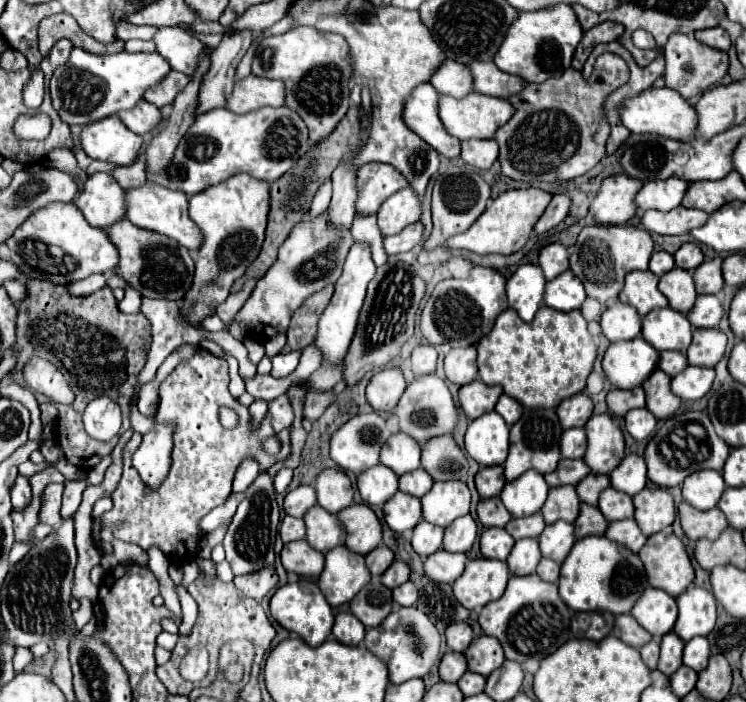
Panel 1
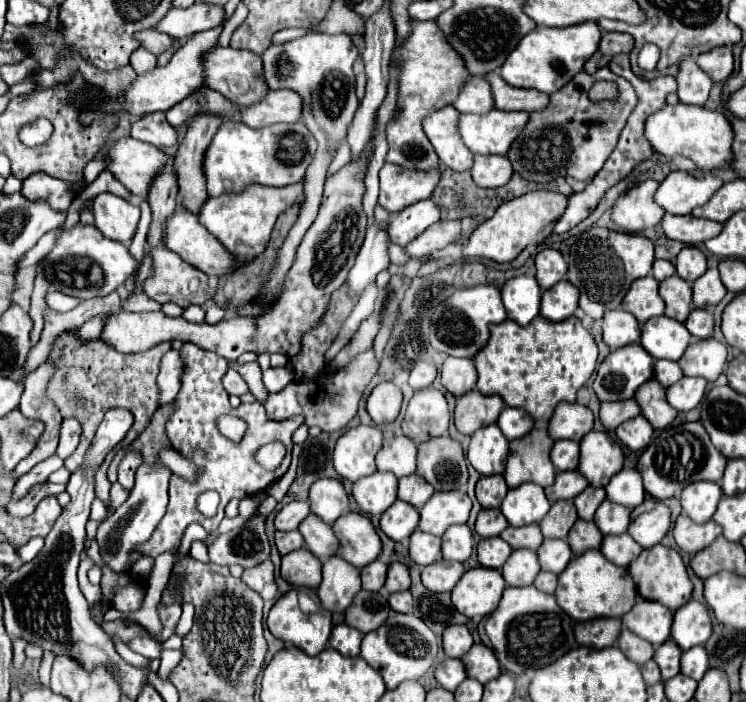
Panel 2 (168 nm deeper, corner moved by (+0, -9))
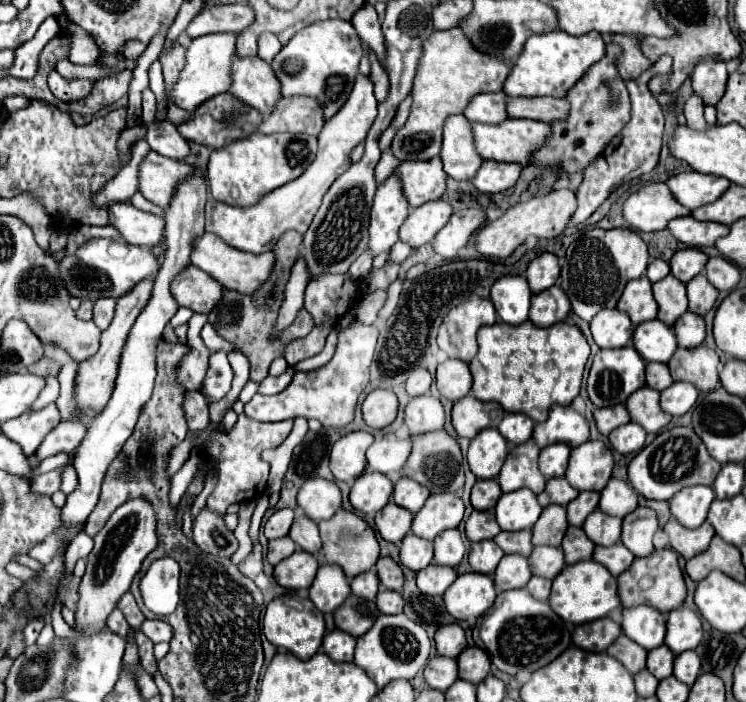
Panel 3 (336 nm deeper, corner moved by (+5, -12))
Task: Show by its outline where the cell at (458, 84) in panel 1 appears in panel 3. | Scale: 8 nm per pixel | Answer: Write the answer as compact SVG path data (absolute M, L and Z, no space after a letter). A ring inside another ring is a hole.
M494 92L494 94L478 94L468 104L464 116L470 122L488 122L488 124L500 124L508 118L506 112L506 94Z

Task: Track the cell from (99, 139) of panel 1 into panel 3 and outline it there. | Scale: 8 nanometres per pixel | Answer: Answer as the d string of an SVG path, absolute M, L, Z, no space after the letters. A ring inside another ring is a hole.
M150 152L140 164L140 192L148 196L150 202L168 208L176 180L180 180L180 176L188 176L188 172L192 172L190 164Z

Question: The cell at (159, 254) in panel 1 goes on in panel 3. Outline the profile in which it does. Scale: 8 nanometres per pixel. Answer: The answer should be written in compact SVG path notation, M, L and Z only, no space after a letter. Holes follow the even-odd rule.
M188 266L172 282L172 294L176 302L192 312L208 314L220 302L224 286L196 266Z

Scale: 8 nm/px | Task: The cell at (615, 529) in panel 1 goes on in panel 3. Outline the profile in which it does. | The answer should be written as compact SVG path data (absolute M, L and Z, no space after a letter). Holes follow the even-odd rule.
M618 542L614 546L596 546L592 560L604 564L612 576L618 576L632 564L634 554L622 542Z

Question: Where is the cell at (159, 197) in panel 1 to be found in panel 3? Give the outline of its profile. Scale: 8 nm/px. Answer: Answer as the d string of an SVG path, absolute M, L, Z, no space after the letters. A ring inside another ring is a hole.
M206 232L202 238L198 238L194 242L194 250L192 250L192 264L198 266L200 270L208 272L214 280L218 280L224 288L228 290L236 290L240 294L252 294L254 290L258 290L264 280L268 280L268 276L272 274L272 268L276 264L276 256L274 252L264 252L264 254L248 254L242 250L236 250L228 244L224 244L218 236Z

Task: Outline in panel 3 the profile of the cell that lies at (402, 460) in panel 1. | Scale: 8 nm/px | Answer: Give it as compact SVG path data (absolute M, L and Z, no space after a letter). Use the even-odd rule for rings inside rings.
M388 432L368 448L368 466L380 474L396 478L410 456L410 448L410 440L400 440L392 432Z

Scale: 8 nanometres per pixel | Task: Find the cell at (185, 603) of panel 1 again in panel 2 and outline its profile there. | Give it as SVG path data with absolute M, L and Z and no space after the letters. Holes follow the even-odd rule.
M181 647L181 649L165 649L165 651L161 653L161 667L159 667L157 673L159 673L163 679L167 679L169 671L181 661L181 655L183 655L183 647Z

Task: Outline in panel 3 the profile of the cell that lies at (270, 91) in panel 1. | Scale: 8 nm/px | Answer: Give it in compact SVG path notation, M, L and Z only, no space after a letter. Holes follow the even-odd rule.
M294 96L282 98L276 110L264 118L258 132L276 134L276 132L304 132L318 136L324 126L324 110L316 100Z

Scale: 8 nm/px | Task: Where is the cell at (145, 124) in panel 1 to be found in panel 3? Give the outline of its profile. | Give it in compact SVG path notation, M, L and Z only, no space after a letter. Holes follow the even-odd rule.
M158 120L152 126L148 126L146 140L152 150L156 150L158 154L164 154L168 158L174 158L174 160L184 160L190 154L188 140L184 136L180 136L176 126L168 120L162 120L162 122Z

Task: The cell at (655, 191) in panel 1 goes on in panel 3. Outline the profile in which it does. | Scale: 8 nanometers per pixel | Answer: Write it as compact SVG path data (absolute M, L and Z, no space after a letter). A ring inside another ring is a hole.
M684 172L676 174L666 182L674 194L674 198L690 210L696 210L704 204L710 204L728 190L730 180L712 174L698 174L698 172Z

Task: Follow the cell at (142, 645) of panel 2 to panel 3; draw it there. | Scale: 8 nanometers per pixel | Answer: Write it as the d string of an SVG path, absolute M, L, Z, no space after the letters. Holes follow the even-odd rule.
M116 608L110 616L108 616L108 620L106 620L106 626L110 628L110 630L114 630L114 632L118 632L122 638L126 638L126 630L128 630L128 622L126 622L126 618L124 618L124 614Z

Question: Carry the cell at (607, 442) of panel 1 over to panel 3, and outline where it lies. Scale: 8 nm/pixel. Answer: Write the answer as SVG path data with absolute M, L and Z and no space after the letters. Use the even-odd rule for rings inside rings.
M588 440L572 450L572 460L568 464L566 480L576 490L596 490L600 492L612 476L614 460L610 448L596 440Z

